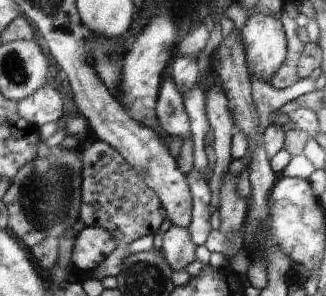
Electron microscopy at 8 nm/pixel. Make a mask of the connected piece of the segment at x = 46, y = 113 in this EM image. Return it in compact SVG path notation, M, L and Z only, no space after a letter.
M54 84L46 85L32 97L17 103L17 114L36 128L47 123L59 123L64 114L62 98Z

